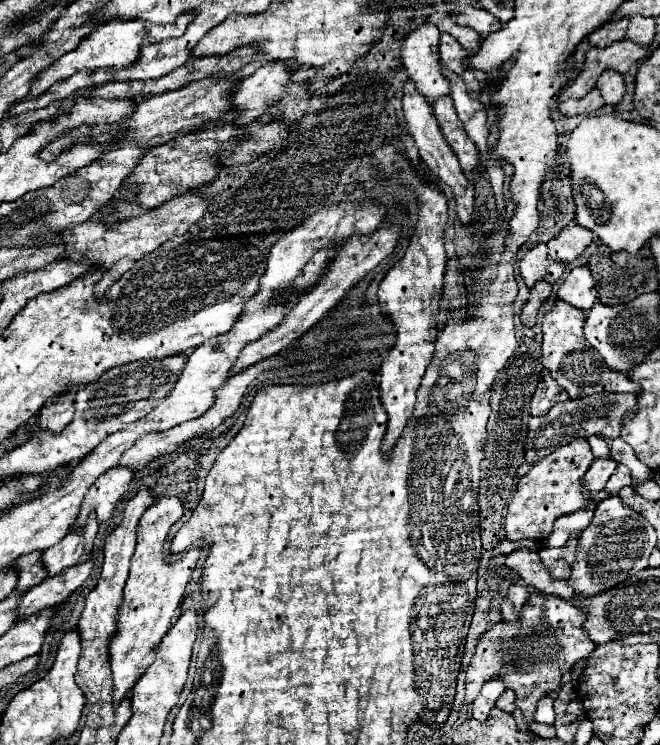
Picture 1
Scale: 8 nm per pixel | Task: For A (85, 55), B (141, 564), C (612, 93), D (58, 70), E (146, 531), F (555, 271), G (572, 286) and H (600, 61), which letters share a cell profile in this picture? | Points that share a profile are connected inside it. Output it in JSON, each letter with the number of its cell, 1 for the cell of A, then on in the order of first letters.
{"A":1,"B":2,"C":3,"D":1,"E":2,"F":4,"G":5,"H":6}

